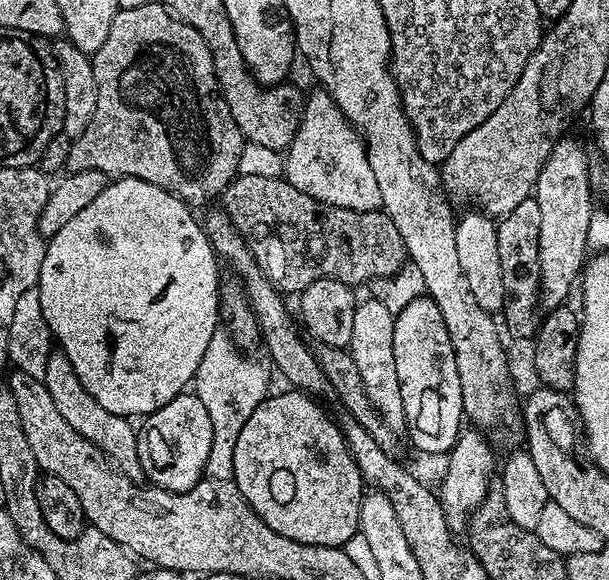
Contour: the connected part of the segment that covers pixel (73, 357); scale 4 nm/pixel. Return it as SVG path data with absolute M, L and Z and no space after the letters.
M121 177L112 180L85 207L77 211L57 235L53 235L46 242L47 250L44 262L41 264L40 277L38 281L39 298L41 299L41 315L49 327L54 344L58 346L64 355L73 363L73 371L77 371L77 379L81 379L81 387L105 407L105 411L113 411L113 415L121 415L128 419L142 418L157 412L165 403L169 403L174 397L179 396L194 382L197 367L201 367L201 359L205 356L205 347L209 347L209 339L217 332L221 325L219 316L219 267L221 261L215 255L215 249L207 238L207 232L203 230L200 218L194 217L192 206L186 205L177 195L157 187L153 183L145 183L141 179L132 177Z

